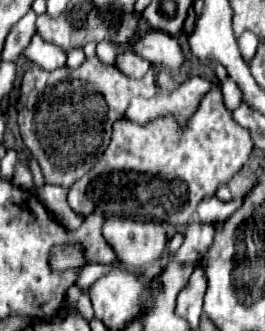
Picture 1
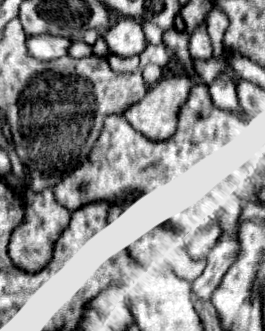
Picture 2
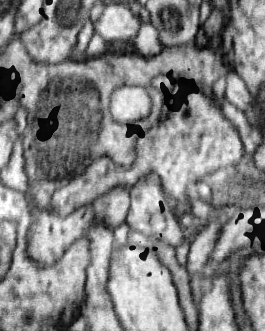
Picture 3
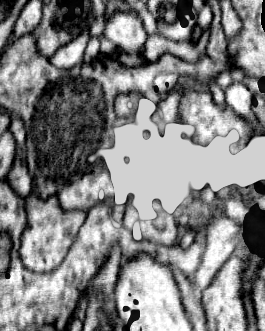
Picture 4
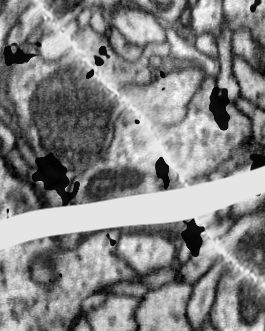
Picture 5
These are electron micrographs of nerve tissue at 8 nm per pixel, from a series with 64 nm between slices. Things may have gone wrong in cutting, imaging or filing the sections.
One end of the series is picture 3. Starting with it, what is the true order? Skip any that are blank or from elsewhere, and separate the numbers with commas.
3, 4, 2, 5, 1

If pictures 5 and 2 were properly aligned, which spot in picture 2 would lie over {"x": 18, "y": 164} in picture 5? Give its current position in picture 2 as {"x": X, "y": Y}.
{"x": 8, "y": 170}

